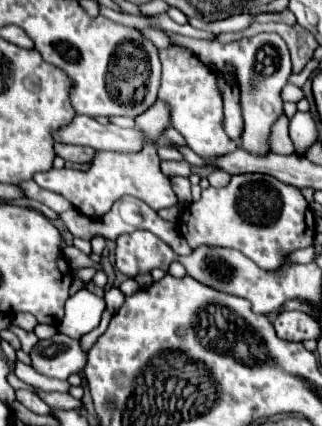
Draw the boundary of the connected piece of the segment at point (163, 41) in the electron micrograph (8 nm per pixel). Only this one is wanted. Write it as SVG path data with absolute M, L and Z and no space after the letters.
M145 29L140 31L143 35L143 38L151 40L154 45L159 48L168 48L168 46L172 45L172 41L162 32L156 31L153 29Z

